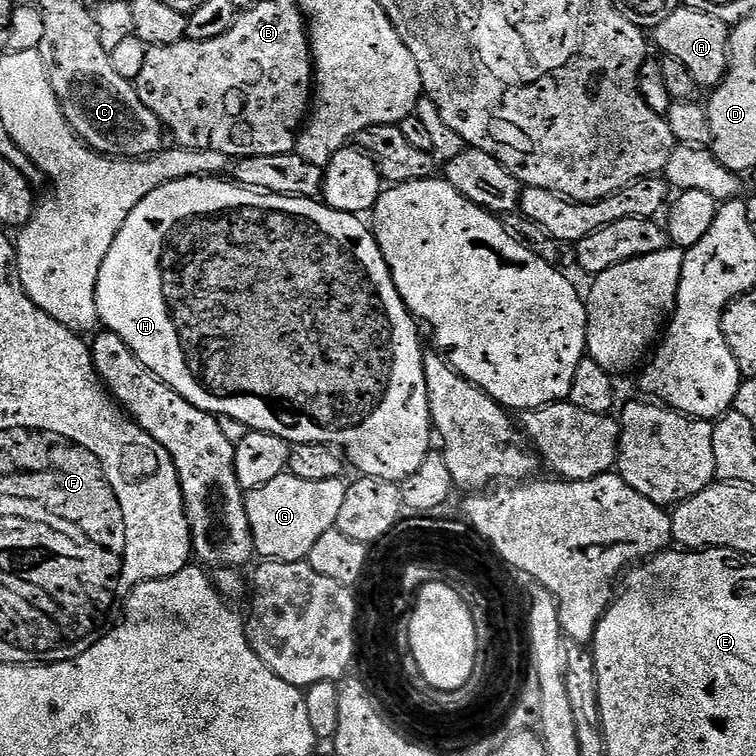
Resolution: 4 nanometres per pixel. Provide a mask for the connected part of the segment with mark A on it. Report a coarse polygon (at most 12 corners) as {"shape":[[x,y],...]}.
{"shape":[[681,7],[654,29],[704,90],[728,72],[730,25]]}

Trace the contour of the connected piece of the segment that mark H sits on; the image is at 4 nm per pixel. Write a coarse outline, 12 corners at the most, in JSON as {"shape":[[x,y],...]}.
{"shape":[[146,194],[99,323],[195,408],[405,481],[425,349],[359,215]]}

